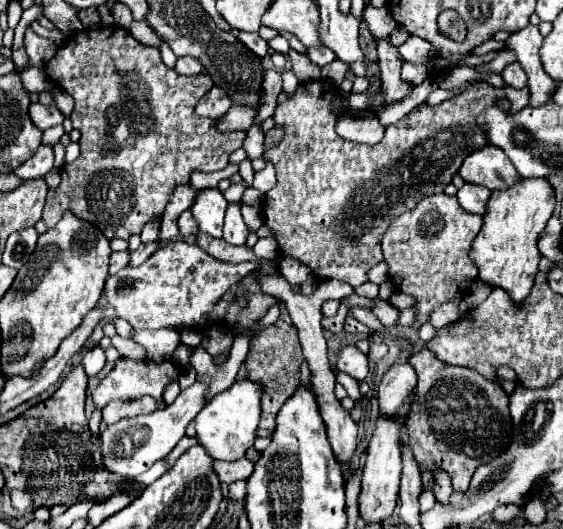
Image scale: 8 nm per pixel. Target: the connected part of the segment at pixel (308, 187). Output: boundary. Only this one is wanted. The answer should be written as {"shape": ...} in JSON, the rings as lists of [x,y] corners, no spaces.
{"shape":[[[322,80],[301,82],[295,92],[281,92],[277,96],[277,106],[271,118],[275,120],[275,128],[283,128],[283,138],[279,144],[265,148],[265,158],[277,170],[277,184],[265,194],[263,212],[265,224],[275,232],[275,240],[279,242],[283,254],[289,254],[309,266],[317,278],[337,278],[357,288],[367,282],[369,268],[383,260],[379,242],[391,218],[413,210],[425,196],[443,192],[443,188],[457,174],[463,158],[471,154],[471,150],[487,144],[485,134],[475,126],[475,116],[487,106],[493,106],[497,98],[507,98],[511,102],[511,114],[519,112],[521,108],[529,106],[531,94],[527,88],[515,90],[505,86],[497,90],[491,84],[479,82],[467,88],[463,94],[437,106],[417,106],[399,122],[387,126],[383,140],[375,146],[343,140],[335,132],[341,116],[341,112],[331,106],[335,98],[337,92],[334,87]]]}

